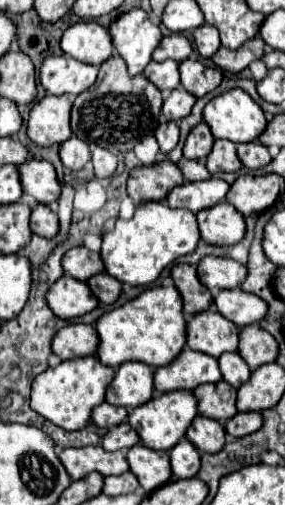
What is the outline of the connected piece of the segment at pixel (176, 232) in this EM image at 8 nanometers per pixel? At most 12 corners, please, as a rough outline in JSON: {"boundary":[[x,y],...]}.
{"boundary":[[151,201],[103,233],[105,271],[153,283],[201,235],[195,213]]}

